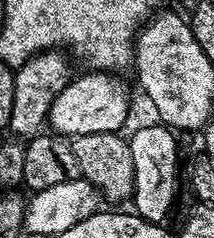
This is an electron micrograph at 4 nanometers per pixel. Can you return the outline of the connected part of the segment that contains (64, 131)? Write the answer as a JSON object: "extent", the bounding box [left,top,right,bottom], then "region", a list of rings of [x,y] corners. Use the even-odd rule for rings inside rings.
{"extent":[49,72,130,140],"region":[[[102,72],[85,73],[79,73],[70,81],[64,92],[56,96],[50,109],[49,129],[67,140],[76,136],[92,136],[92,132],[112,134],[121,131],[130,114],[130,90],[118,79],[121,77],[107,76]]]}

